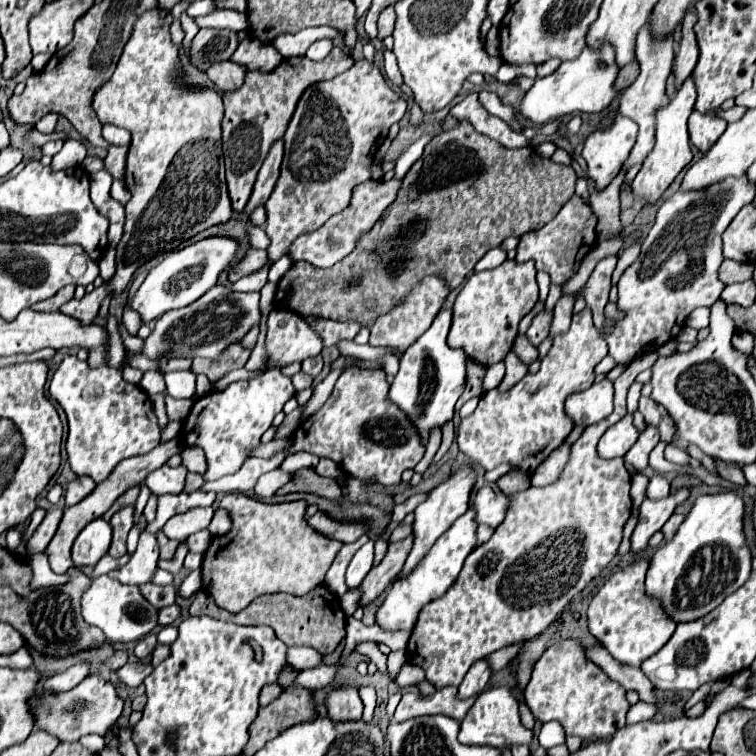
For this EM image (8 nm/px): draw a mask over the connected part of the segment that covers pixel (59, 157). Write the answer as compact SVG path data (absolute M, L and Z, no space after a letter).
M67 140L65 146L63 146L63 150L53 156L51 168L53 168L53 172L55 170L59 172L59 170L65 170L65 168L73 168L73 166L81 164L85 160L85 156L87 156L87 148L85 148L83 142L79 142L79 140Z

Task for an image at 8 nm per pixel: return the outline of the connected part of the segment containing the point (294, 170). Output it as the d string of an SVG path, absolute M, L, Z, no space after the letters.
M357 60L343 74L331 80L311 84L301 94L295 114L283 136L285 156L281 164L281 176L273 188L273 196L269 196L269 200L265 202L265 210L267 210L265 232L271 238L271 246L267 248L267 254L271 262L285 256L293 240L297 240L297 236L321 228L333 214L347 208L355 186L369 180L373 156L377 154L379 146L387 138L391 124L399 122L407 112L407 102L387 82L385 84L381 82L385 82L385 78L381 76L375 64L369 64L367 60Z

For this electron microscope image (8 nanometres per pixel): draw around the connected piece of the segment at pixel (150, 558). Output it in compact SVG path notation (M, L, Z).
M141 534L139 546L131 560L121 568L109 572L115 580L128 585L141 585L151 582L151 578L157 572L157 562L159 562L159 546L155 540L155 534Z

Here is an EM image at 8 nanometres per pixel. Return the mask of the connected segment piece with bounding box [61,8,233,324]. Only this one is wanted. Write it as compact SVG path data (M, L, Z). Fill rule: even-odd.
M149 10L145 12L135 28L133 34L121 54L115 74L95 92L93 96L93 110L101 122L119 124L131 132L131 146L127 154L127 172L125 172L125 186L131 192L131 200L127 202L127 220L123 228L121 242L117 244L115 256L115 274L111 280L103 282L93 292L85 294L81 300L69 300L61 306L61 312L67 316L75 316L83 324L89 324L99 314L99 306L107 296L119 296L127 284L131 282L135 270L145 264L147 260L175 250L179 244L195 236L197 232L227 222L233 216L227 184L225 184L225 164L221 152L221 118L223 118L223 102L221 96L207 88L189 84L185 80L185 72L181 70L183 58L179 46L171 42L169 26L173 18L169 10Z

